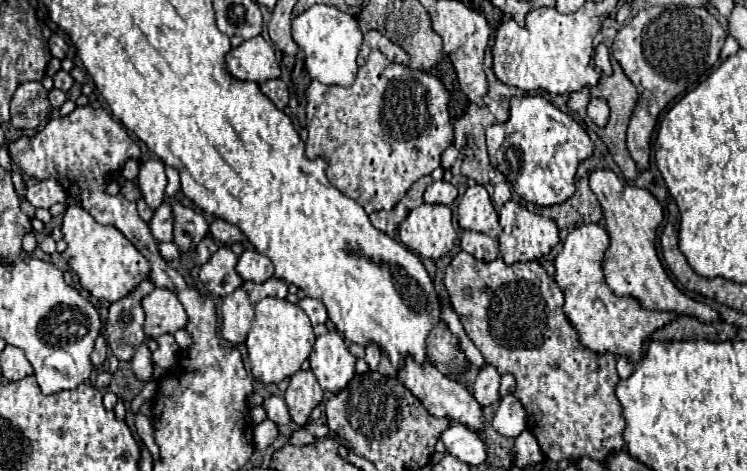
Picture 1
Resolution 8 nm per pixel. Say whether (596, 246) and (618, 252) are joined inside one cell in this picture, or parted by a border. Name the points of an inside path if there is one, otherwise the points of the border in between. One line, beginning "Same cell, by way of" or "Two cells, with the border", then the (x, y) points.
Two cells, with the border (603, 224), (610, 237), (610, 245), (605, 253), (602, 264), (607, 285), (616, 296), (632, 297), (640, 303)

